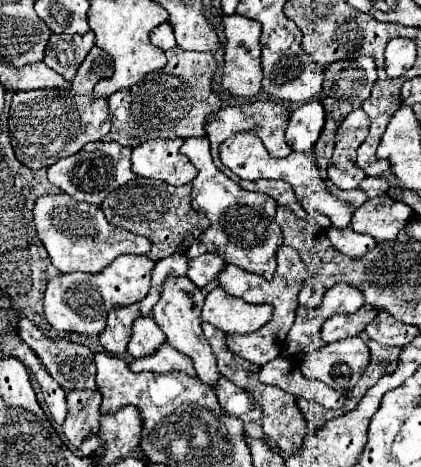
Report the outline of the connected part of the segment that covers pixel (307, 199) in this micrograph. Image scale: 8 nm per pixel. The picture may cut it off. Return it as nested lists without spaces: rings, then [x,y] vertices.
[[[247,131],[247,133],[235,133],[229,139],[225,139],[221,143],[221,147],[219,147],[219,155],[221,155],[223,165],[229,167],[241,179],[247,179],[247,181],[257,181],[257,179],[283,179],[283,181],[287,181],[293,187],[293,191],[295,191],[295,195],[297,195],[297,199],[299,199],[299,203],[303,205],[305,211],[309,211],[309,213],[313,213],[313,211],[325,213],[333,221],[335,227],[347,227],[349,225],[353,207],[349,207],[347,203],[335,199],[327,191],[327,187],[325,187],[325,183],[323,183],[323,179],[319,175],[319,169],[315,165],[313,151],[305,151],[305,153],[295,151],[295,153],[291,153],[285,159],[275,159],[275,157],[271,157],[267,153],[267,149],[259,141],[259,137],[255,133],[251,133],[251,131]]]

